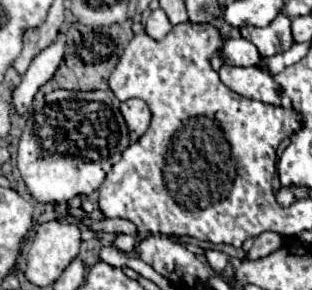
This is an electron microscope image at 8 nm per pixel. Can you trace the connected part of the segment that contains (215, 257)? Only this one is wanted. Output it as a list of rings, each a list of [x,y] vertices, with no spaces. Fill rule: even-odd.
[[[207,250],[205,256],[207,256],[207,262],[209,262],[209,268],[215,270],[215,272],[221,272],[227,266],[227,260],[229,260],[229,256],[225,256],[219,250]]]

